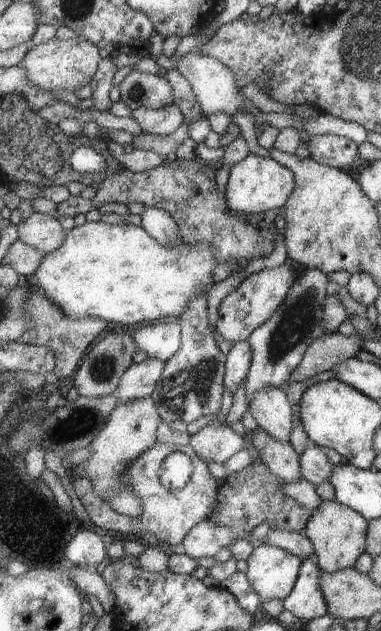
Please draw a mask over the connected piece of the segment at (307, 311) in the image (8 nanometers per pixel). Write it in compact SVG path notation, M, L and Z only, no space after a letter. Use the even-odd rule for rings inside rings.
M305 268L303 274L297 276L287 300L279 306L279 310L248 338L253 348L253 362L245 383L249 402L257 392L263 392L271 386L284 388L293 372L302 363L309 345L321 336L327 336L323 318L327 300L325 290L329 280L330 276L323 270Z

